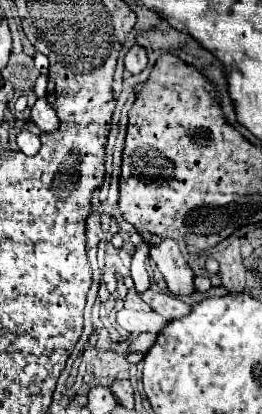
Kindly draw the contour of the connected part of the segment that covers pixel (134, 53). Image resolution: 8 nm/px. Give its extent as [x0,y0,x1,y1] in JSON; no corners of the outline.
[125,46,147,74]

